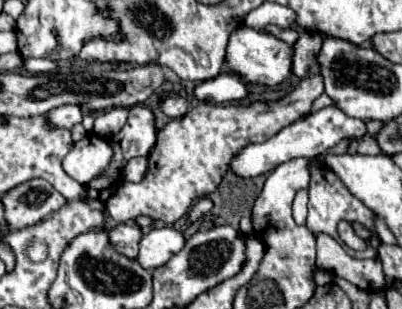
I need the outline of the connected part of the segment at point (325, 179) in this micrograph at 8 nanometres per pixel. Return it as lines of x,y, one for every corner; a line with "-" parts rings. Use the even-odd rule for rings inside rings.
316,163
312,165
312,181
310,181
310,187
308,187
308,217
306,217
306,227
314,233
314,235
320,235
320,233
326,233
330,235
334,241
342,243
338,239
338,233
336,233
336,225
338,221
358,221
362,225
366,225
374,235
374,213
364,205
360,203
348,189
346,185
334,175
334,171
326,169
326,167
318,167

